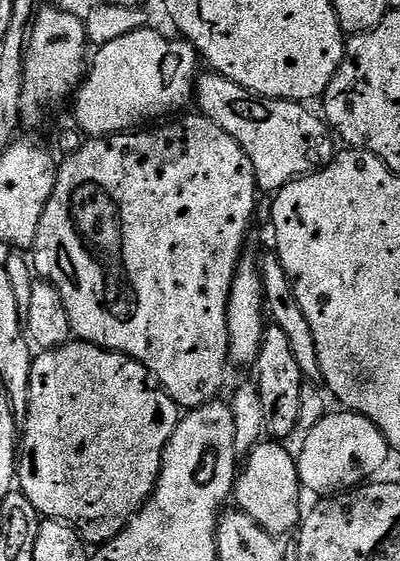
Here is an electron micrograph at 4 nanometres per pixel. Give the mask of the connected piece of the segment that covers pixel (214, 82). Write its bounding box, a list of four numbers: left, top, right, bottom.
[192,73,336,193]

